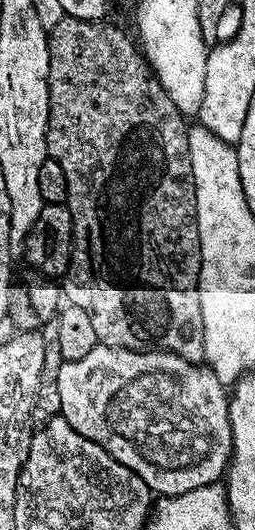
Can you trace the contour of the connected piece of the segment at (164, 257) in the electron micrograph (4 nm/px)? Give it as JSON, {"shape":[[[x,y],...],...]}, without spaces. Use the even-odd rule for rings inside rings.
{"shape":[[[65,16],[64,20],[58,22],[58,26],[54,26],[48,33],[48,156],[57,160],[66,174],[66,203],[72,215],[72,260],[62,280],[62,292],[68,304],[78,306],[86,310],[86,314],[90,314],[97,341],[108,348],[132,348],[135,352],[173,352],[192,364],[199,364],[204,360],[204,327],[200,301],[200,239],[196,221],[196,187],[190,166],[189,125],[178,106],[174,106],[170,94],[166,94],[166,90],[161,86],[160,79],[152,71],[152,65],[148,63],[141,45],[135,39],[132,41],[118,25],[108,23],[104,20],[83,20]]]}

